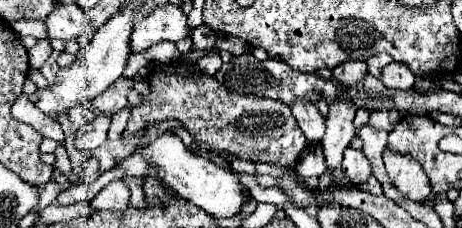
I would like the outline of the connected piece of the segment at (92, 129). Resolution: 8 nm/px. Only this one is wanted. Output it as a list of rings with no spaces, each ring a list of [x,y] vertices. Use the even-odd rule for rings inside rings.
[[[98,116],[94,122],[88,122],[82,126],[80,132],[76,132],[74,138],[74,146],[82,152],[92,152],[98,146],[102,146],[106,142],[106,134],[108,134],[108,126],[110,126],[110,116]]]

